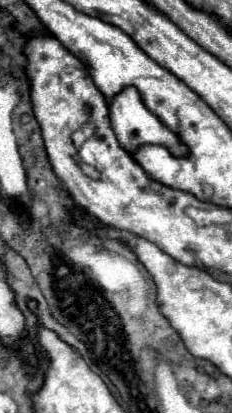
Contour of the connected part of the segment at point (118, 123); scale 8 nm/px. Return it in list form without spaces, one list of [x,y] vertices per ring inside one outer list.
[[[125,88],[123,92],[119,92],[119,96],[115,96],[115,100],[111,102],[109,106],[109,118],[111,118],[111,128],[119,140],[119,144],[127,150],[127,152],[133,152],[135,148],[139,148],[141,144],[163,144],[167,146],[175,156],[181,156],[185,154],[187,150],[183,148],[183,144],[179,144],[179,138],[169,130],[165,128],[155,114],[151,114],[145,104],[141,102],[141,96],[135,88]]]

